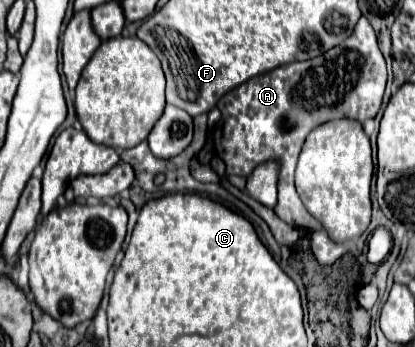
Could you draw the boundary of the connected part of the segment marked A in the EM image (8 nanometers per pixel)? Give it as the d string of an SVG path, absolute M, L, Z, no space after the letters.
M362 16L354 28L354 32L338 46L328 50L326 54L304 60L304 62L290 62L284 66L278 66L262 76L250 78L242 86L230 90L220 102L218 110L222 112L222 118L214 126L214 148L216 154L226 164L226 175L249 176L260 164L266 164L270 160L278 162L278 206L276 216L282 218L286 224L296 228L308 228L308 230L320 230L322 224L310 216L310 212L304 208L296 188L294 188L294 168L300 154L300 148L304 144L304 138L320 124L336 118L352 118L358 122L364 122L366 118L374 118L380 110L382 96L386 88L386 62L378 48L376 34L370 26L370 22Z

